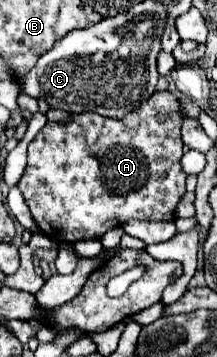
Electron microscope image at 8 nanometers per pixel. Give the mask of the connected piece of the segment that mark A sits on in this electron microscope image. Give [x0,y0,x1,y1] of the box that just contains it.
[17,91,187,243]

